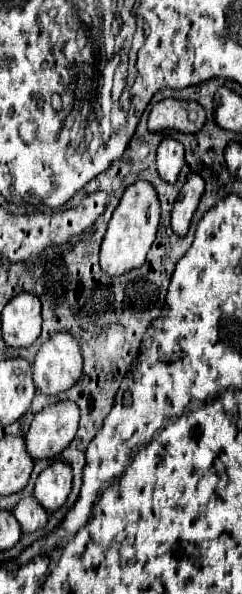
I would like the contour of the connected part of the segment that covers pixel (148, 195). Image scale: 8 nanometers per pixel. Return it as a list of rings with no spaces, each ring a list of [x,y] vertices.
[[[136,180],[126,188],[112,220],[108,222],[108,230],[104,234],[100,248],[100,266],[104,268],[104,272],[108,276],[122,276],[132,268],[142,268],[146,262],[146,254],[156,238],[158,222],[160,222],[160,202],[152,184]]]

